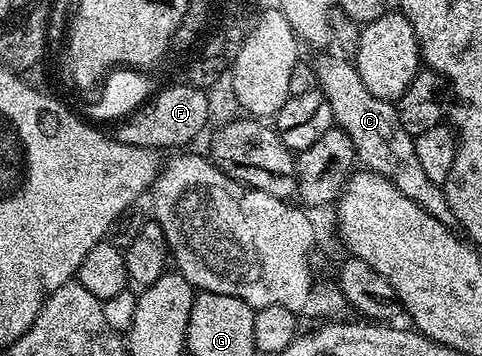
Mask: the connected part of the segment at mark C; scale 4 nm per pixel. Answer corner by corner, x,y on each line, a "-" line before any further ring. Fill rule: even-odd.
325,53
314,60
315,74
318,77
320,92
329,99
335,125
341,128
352,141
356,160
372,173
377,173
391,183
406,198
412,199
427,214
439,223
454,228
458,221
448,205
442,186
430,182
418,162
415,140
401,126
398,108
390,101
379,99
362,82
354,64
344,57

